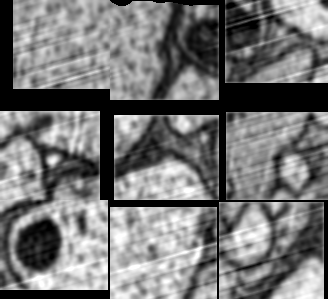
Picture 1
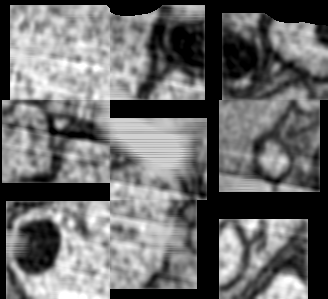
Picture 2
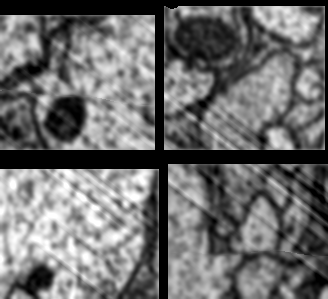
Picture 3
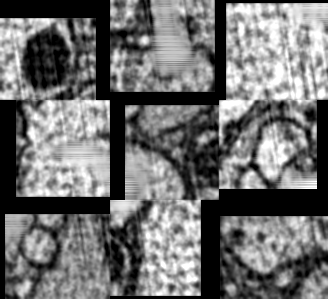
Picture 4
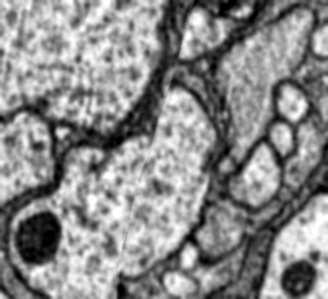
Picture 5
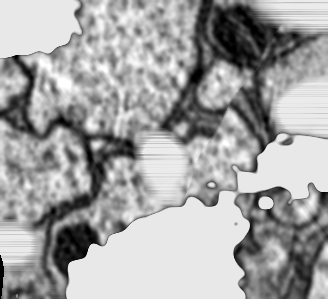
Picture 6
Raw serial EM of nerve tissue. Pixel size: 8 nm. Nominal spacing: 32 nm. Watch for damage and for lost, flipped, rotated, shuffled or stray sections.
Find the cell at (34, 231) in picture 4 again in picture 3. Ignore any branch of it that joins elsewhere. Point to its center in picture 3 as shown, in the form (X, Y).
(280, 145)

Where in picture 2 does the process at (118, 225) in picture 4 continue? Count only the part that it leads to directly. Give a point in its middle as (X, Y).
(177, 95)

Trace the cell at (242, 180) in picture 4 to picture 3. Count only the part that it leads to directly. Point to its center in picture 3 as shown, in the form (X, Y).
(278, 185)

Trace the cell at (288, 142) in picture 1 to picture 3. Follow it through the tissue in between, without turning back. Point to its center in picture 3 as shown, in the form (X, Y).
(230, 125)

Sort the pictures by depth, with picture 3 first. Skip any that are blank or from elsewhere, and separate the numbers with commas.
3, 1, 5, 2, 6, 4

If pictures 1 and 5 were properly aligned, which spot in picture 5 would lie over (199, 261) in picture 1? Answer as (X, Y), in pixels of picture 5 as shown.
(205, 196)

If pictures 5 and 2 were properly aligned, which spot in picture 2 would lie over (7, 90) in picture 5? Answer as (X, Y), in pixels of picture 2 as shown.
(17, 99)

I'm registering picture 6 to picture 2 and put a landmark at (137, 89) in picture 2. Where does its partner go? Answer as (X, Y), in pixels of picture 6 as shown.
(185, 81)

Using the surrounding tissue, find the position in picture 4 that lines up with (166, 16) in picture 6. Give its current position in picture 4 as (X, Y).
(169, 273)

